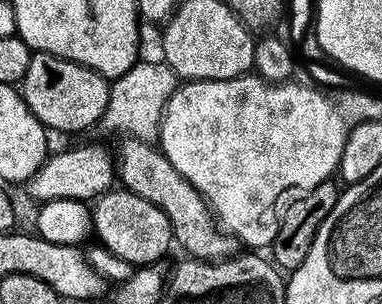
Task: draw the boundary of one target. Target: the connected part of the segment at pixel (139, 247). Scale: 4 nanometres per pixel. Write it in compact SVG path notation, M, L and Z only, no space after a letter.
M109 190L95 201L92 208L92 226L94 236L120 260L133 266L143 266L163 261L168 247L173 247L172 227L166 214L158 206L138 198L127 190Z

